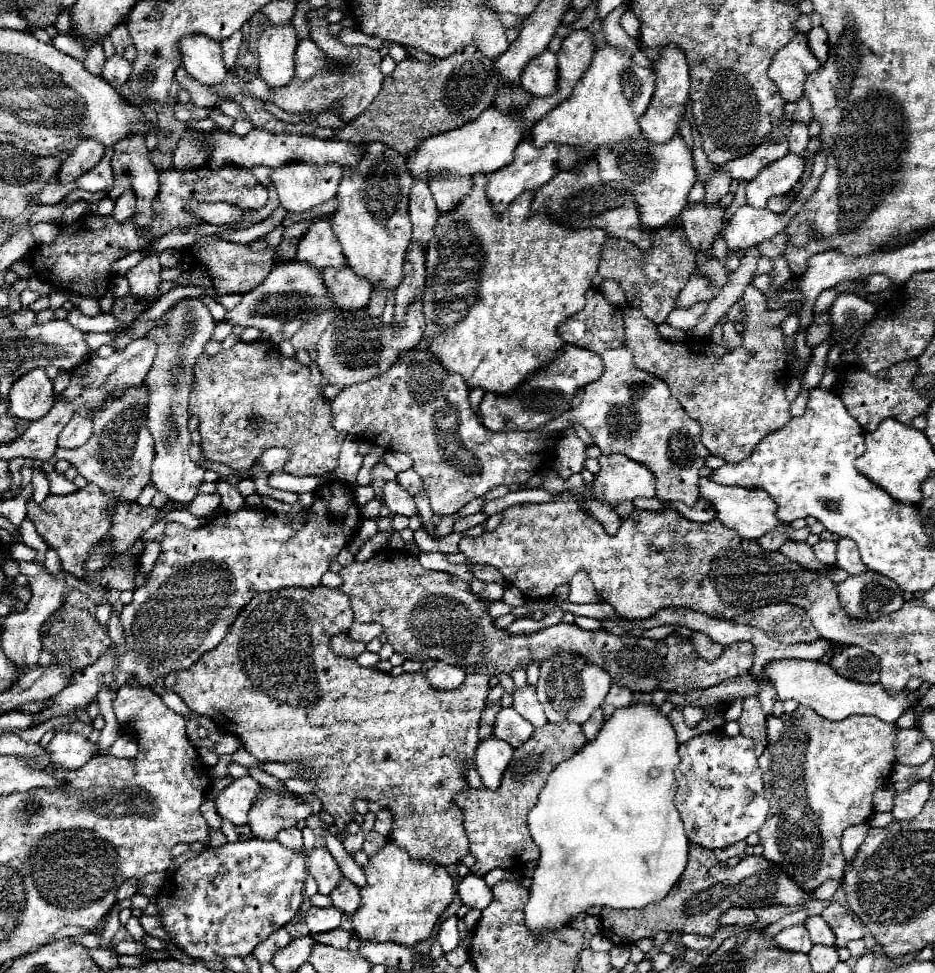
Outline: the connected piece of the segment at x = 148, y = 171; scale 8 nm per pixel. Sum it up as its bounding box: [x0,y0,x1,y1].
[112,135,158,225]

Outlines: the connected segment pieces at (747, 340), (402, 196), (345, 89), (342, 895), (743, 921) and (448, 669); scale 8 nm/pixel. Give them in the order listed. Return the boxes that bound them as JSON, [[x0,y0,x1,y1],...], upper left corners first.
[[624,284,792,463],[330,141,414,289],[242,17,384,123],[330,877,360,915],[720,907,756,925],[426,661,466,689]]

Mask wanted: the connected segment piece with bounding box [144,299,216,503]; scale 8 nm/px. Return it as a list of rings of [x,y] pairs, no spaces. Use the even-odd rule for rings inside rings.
[[[188,299],[178,303],[162,317],[162,325],[150,331],[146,337],[154,337],[158,341],[158,353],[150,373],[144,383],[150,389],[148,397],[148,429],[156,443],[156,457],[152,465],[152,483],[156,489],[160,487],[168,499],[176,503],[188,503],[198,495],[198,485],[202,483],[204,469],[194,465],[188,457],[190,431],[188,431],[188,393],[194,381],[194,363],[202,355],[204,343],[214,333],[214,317],[206,309],[200,299]]]

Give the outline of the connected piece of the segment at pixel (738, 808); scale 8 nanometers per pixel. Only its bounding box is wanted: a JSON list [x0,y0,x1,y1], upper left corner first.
[676,729,768,849]

